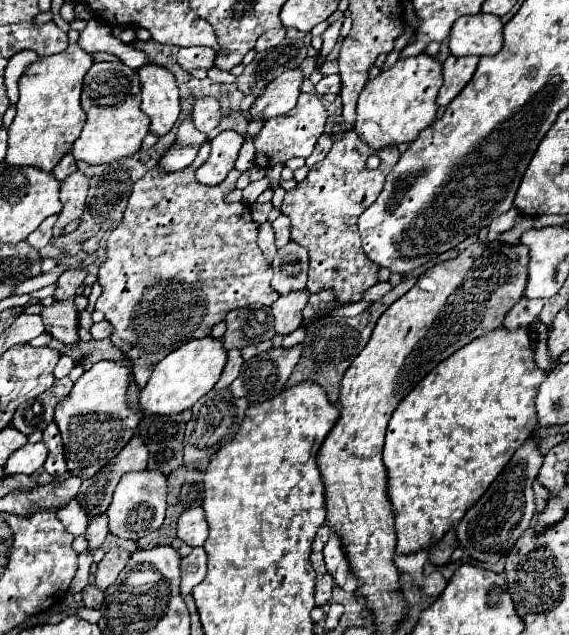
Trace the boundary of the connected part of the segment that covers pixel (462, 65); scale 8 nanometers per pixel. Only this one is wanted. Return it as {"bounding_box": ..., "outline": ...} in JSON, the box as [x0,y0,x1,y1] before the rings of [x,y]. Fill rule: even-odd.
{"bounding_box":[437,57,477,105],"outline":[[[447,57],[447,61],[443,63],[445,83],[437,95],[437,105],[449,105],[463,91],[463,87],[471,81],[477,63],[477,57]]]}

